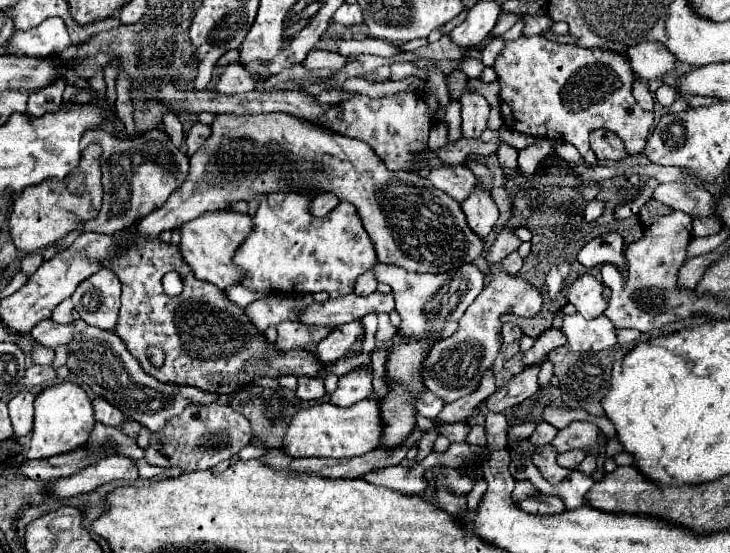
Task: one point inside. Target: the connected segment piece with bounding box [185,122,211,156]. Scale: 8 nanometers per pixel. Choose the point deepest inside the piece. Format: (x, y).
(199, 132)

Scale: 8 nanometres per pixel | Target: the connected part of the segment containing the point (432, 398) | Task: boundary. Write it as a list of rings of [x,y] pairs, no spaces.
[[[423,390],[421,396],[415,398],[415,406],[417,406],[417,412],[421,416],[427,416],[427,418],[435,418],[441,410],[443,410],[443,400],[439,396],[435,396],[431,390]]]

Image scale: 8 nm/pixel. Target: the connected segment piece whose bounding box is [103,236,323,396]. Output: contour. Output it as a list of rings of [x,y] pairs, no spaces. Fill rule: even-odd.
[[[139,236],[123,242],[123,250],[111,254],[103,266],[113,270],[123,284],[119,320],[113,332],[125,342],[141,368],[159,382],[195,386],[203,392],[223,396],[241,390],[259,376],[315,376],[323,368],[309,350],[281,352],[275,344],[269,344],[247,318],[245,310],[231,302],[221,288],[195,278],[181,258],[177,244]],[[169,270],[175,270],[183,280],[183,292],[173,298],[165,294],[161,284],[161,278]],[[147,346],[161,346],[165,350],[167,358],[161,368],[149,364],[145,356]]]

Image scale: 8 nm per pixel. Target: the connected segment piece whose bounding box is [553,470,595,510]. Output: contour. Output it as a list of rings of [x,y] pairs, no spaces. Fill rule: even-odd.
[[[573,470],[559,486],[553,486],[553,494],[559,496],[567,510],[575,510],[585,504],[587,490],[595,484],[595,480],[579,470]]]

